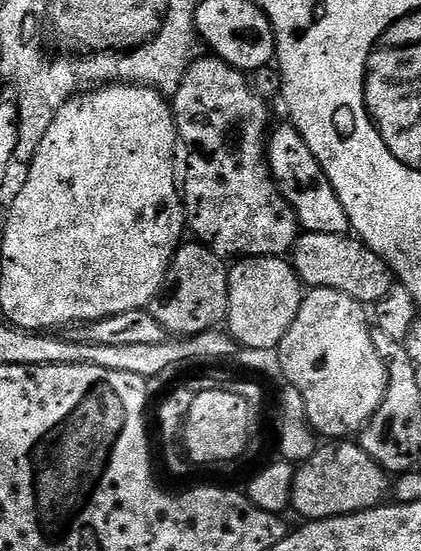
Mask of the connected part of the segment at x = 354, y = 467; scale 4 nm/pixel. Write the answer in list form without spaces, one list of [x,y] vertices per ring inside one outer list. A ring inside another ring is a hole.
[[[336,440],[324,445],[307,462],[299,463],[292,481],[290,506],[293,511],[296,509],[304,520],[320,522],[323,518],[341,518],[374,510],[385,501],[390,490],[389,475],[366,456],[361,446],[352,440]]]

